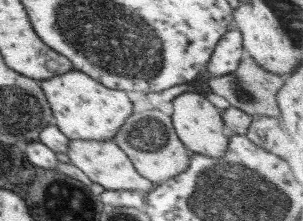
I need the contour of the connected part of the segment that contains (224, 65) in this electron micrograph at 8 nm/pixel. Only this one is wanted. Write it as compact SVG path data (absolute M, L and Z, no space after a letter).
M229 29L217 40L205 67L210 77L229 73L236 68L241 57L241 41L241 34L237 29Z

